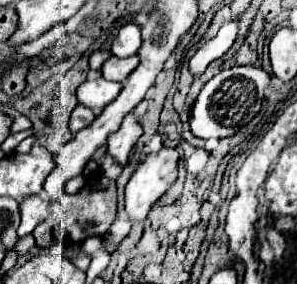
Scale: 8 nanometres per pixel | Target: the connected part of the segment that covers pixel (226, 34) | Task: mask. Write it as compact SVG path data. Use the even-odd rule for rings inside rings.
M237 20L225 22L225 24L219 28L217 36L211 38L207 44L203 44L203 46L191 56L191 60L189 60L189 72L191 72L193 76L201 76L201 74L205 72L205 68L207 68L213 60L221 58L221 56L231 48L231 44L235 42L235 36L237 36Z

